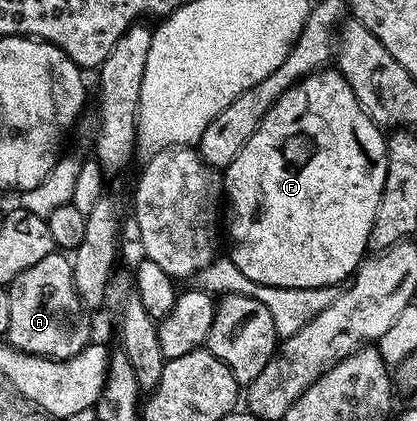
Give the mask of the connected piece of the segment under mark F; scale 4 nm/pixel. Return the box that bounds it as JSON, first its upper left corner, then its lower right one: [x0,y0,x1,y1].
[224,69,386,288]

